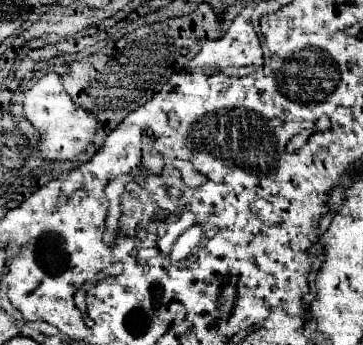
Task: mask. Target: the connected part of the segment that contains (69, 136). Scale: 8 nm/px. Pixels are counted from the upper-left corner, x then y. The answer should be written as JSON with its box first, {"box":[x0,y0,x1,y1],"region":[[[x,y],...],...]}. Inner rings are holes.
{"box":[25,72,99,160],"region":[[[53,72],[43,76],[31,90],[25,92],[25,116],[27,120],[41,132],[41,142],[39,142],[39,152],[47,160],[71,160],[79,156],[89,144],[91,138],[97,134],[99,122],[95,120],[93,114],[85,112],[83,108],[75,108],[73,100],[65,92],[61,78]]]}

